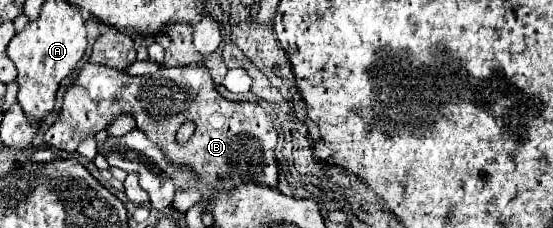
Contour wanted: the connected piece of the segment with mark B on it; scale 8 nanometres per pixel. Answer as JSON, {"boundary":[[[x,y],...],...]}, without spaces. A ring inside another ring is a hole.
{"boundary":[[[85,64],[79,78],[75,80],[75,84],[67,88],[59,120],[47,130],[45,142],[59,150],[75,152],[77,146],[87,136],[105,130],[109,126],[109,122],[113,122],[113,118],[117,118],[121,114],[131,114],[135,118],[137,128],[151,142],[161,146],[163,152],[169,156],[169,160],[173,160],[175,164],[189,164],[189,168],[193,168],[201,176],[201,188],[195,188],[193,192],[177,192],[177,196],[173,200],[173,208],[177,212],[187,212],[191,206],[211,200],[215,194],[221,192],[221,188],[223,188],[221,182],[225,182],[225,180],[229,184],[233,184],[233,186],[225,186],[225,188],[235,188],[241,182],[257,182],[257,184],[273,188],[279,178],[279,170],[277,170],[277,162],[275,162],[275,146],[277,146],[279,134],[277,134],[277,128],[275,128],[271,116],[259,104],[231,102],[231,100],[223,98],[215,90],[209,70],[205,66],[193,66],[193,64],[177,66],[177,68],[163,66],[151,76],[129,76],[127,72],[119,72],[115,68]],[[185,120],[193,120],[197,128],[195,128],[195,134],[191,136],[191,140],[181,146],[175,142],[175,134]],[[245,140],[249,140],[249,156],[245,156]]]}

